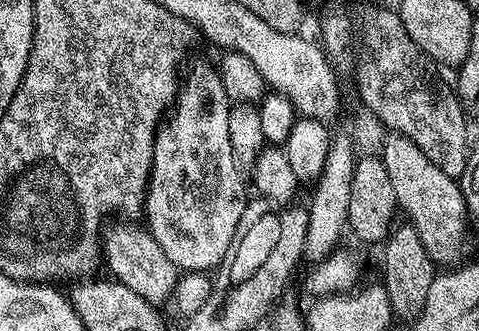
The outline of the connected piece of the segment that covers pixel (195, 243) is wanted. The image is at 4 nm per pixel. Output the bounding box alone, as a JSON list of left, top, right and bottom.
[145,62,249,272]

